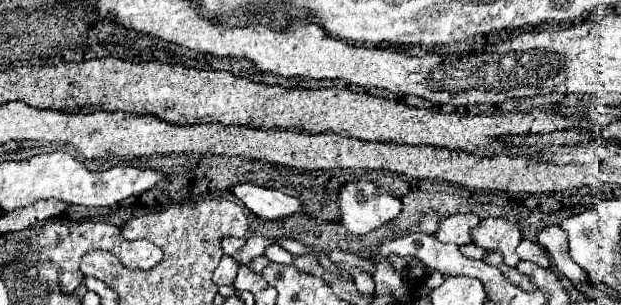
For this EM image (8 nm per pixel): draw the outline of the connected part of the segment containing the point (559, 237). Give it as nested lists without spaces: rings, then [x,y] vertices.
[[[549,225],[537,233],[537,241],[549,251],[553,257],[555,267],[575,285],[581,285],[581,281],[587,279],[585,271],[571,259],[569,255],[569,243],[567,233],[559,225]]]

